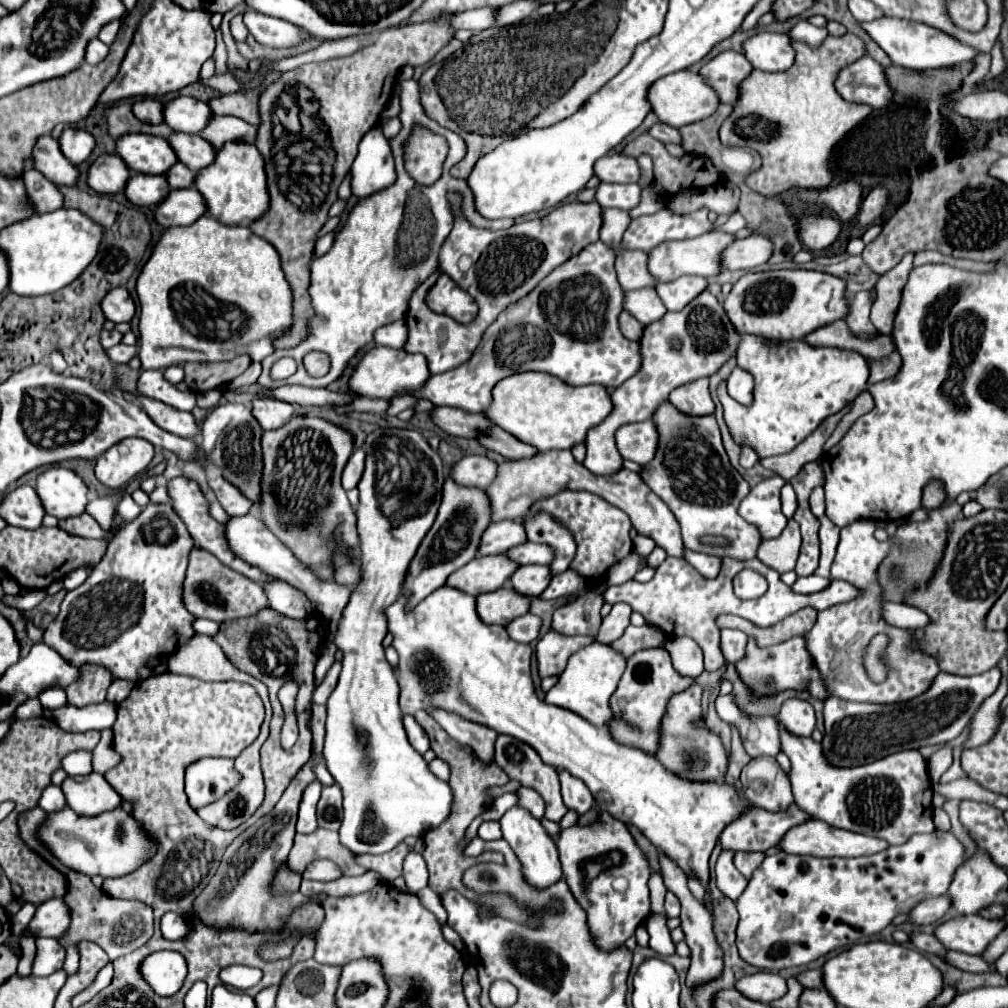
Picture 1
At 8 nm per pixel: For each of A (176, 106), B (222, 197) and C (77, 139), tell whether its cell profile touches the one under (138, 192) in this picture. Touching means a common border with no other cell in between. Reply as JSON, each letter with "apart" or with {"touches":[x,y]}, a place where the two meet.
{"A":"apart","B":"apart","C":"apart"}

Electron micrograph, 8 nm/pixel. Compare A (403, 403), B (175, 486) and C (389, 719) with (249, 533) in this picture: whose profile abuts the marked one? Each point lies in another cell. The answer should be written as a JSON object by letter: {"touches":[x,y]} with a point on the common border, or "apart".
{"A":"apart","B":{"touches":[242,558]},"C":{"touches":[341,616]}}

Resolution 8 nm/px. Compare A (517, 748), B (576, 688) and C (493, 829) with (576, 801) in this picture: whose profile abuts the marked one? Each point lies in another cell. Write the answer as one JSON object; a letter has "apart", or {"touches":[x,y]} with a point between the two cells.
{"A":{"touches":[560,790]},"B":"apart","C":"apart"}

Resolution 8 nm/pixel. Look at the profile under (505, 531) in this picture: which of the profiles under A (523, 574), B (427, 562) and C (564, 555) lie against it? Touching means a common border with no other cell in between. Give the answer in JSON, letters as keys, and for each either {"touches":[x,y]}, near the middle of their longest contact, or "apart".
{"A":"apart","B":{"touches":[481,537]},"C":{"touches":[524,530]}}

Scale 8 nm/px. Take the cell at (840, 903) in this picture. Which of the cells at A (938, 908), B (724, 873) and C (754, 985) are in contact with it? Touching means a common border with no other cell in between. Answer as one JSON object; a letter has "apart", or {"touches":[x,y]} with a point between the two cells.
{"A":{"touches":[927,898]},"B":{"touches":[744,890]},"C":{"touches":[769,971]}}

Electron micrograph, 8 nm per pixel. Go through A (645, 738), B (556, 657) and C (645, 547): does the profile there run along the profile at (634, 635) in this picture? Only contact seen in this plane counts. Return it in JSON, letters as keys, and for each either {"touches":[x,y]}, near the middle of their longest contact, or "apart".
{"A":{"touches":[644,648]},"B":"apart","C":"apart"}

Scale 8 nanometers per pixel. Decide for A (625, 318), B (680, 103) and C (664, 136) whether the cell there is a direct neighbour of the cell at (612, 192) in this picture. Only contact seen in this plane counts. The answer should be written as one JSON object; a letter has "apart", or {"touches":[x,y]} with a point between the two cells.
{"A":"apart","B":"apart","C":"apart"}

